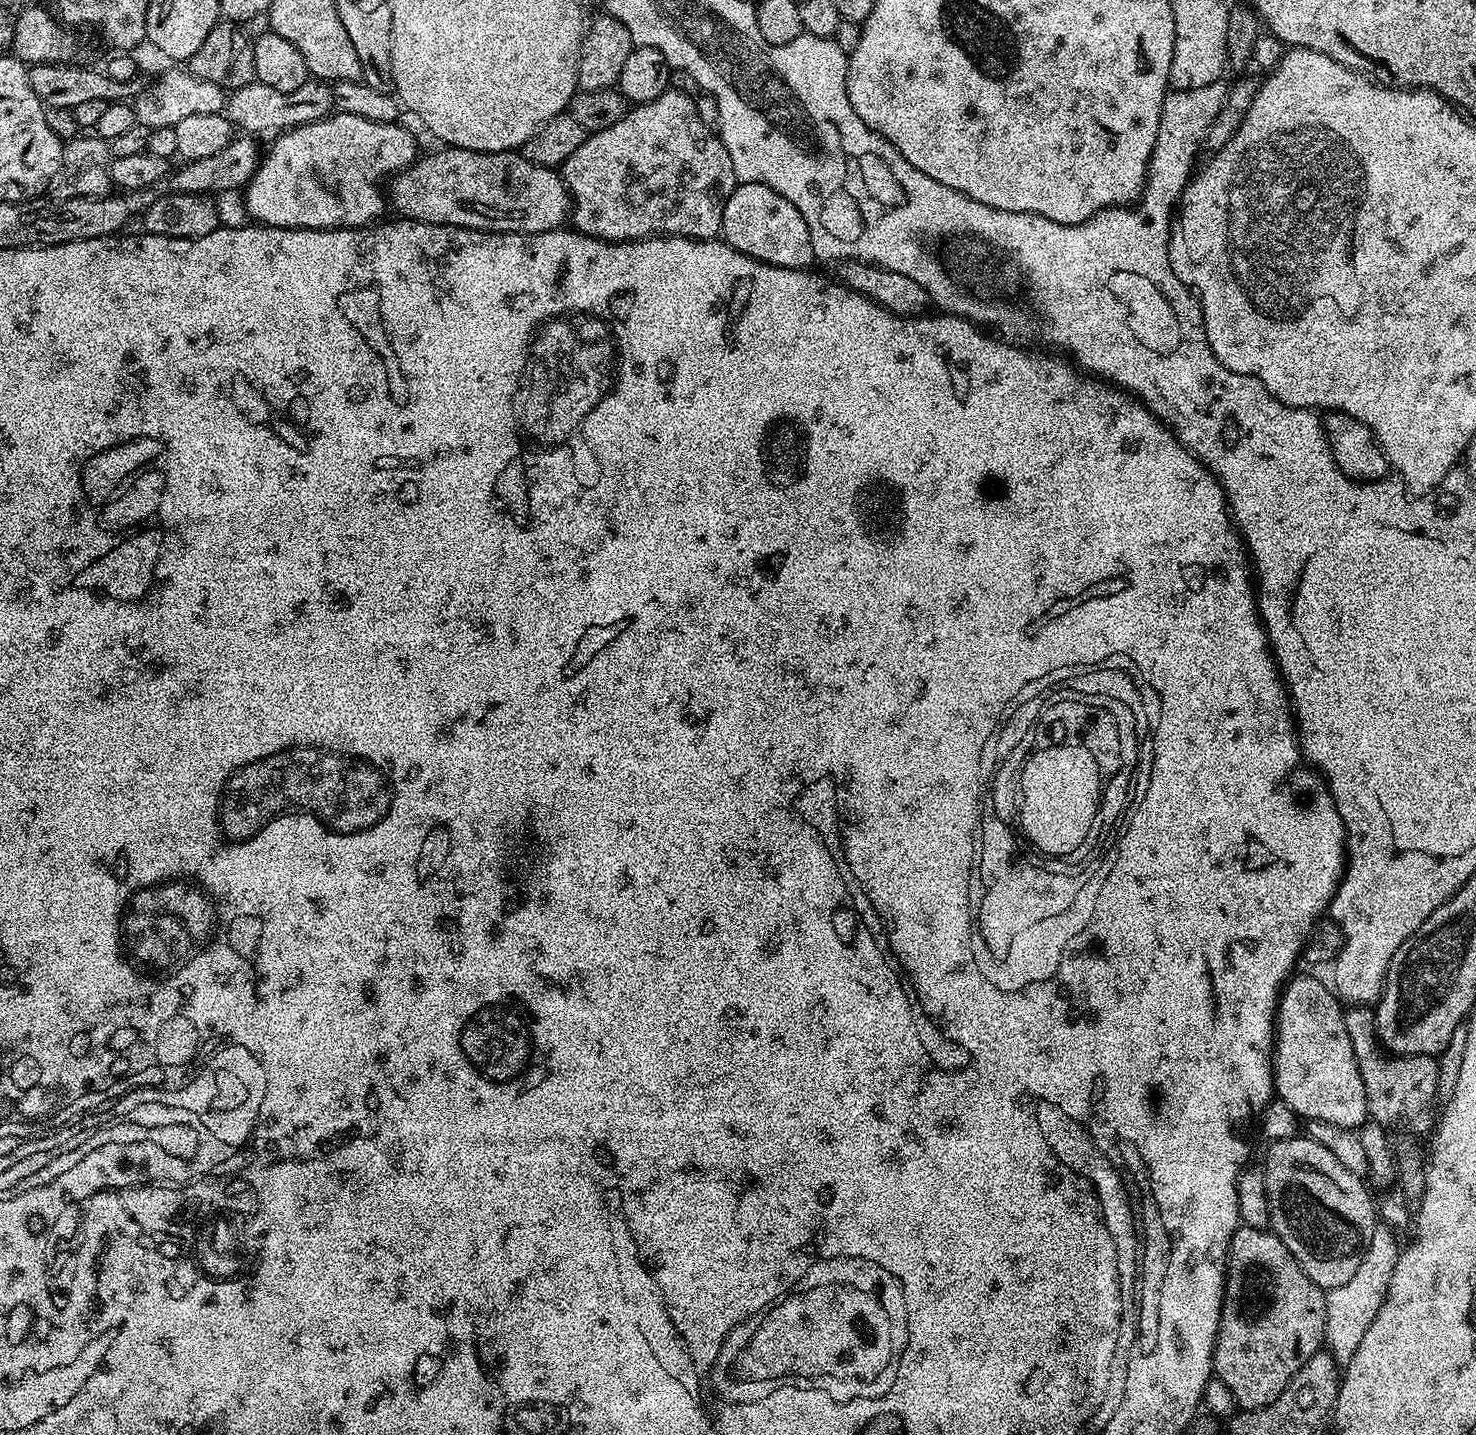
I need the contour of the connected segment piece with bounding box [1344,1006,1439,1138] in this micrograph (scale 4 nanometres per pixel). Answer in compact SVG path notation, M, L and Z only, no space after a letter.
M1368 1006L1344 1008L1346 1034L1354 1046L1354 1058L1366 1086L1368 1115L1389 1129L1411 1132L1424 1138L1433 1131L1438 1119L1439 1066L1435 1056L1398 1056L1389 1054L1376 1037L1376 1013Z

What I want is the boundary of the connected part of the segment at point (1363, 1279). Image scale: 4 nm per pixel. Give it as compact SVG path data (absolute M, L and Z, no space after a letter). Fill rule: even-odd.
M1398 1190L1392 1193L1393 1196L1385 1198L1384 1204L1382 1200L1380 1216L1383 1222L1377 1223L1374 1238L1370 1242L1362 1262L1358 1265L1358 1270L1354 1270L1354 1278L1350 1278L1350 1282L1342 1282L1342 1286L1329 1288L1326 1292L1324 1338L1327 1351L1332 1353L1332 1357L1337 1362L1346 1362L1350 1358L1354 1358L1354 1350L1358 1350L1358 1342L1362 1342L1366 1330L1370 1330L1370 1322L1374 1322L1374 1318L1386 1298L1388 1283L1394 1274L1397 1257L1402 1251L1401 1245L1396 1245L1396 1236L1388 1224L1404 1224L1407 1220L1409 1223L1410 1215L1403 1202L1403 1194Z

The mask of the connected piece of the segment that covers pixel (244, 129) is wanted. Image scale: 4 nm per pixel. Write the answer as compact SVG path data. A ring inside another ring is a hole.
M309 78L293 92L274 90L274 86L253 82L241 88L231 89L226 96L228 120L244 134L257 134L256 132L279 134L290 128L300 128L304 124L323 120L333 108L332 84L315 78Z

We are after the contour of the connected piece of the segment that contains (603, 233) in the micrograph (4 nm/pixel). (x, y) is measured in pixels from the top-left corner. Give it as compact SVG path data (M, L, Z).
M669 90L663 92L658 98L654 98L650 102L645 104L637 104L629 107L627 114L618 121L614 126L606 126L606 130L601 132L593 132L585 139L582 146L578 146L578 150L574 150L574 154L570 154L570 158L566 158L566 162L562 165L562 175L564 177L564 184L568 187L568 194L572 197L572 211L570 213L570 224L573 229L587 236L593 236L599 240L645 240L647 236L684 236L688 240L715 240L720 236L720 227L722 226L722 210L726 206L726 198L730 198L730 194L735 190L737 186L737 178L734 174L734 162L730 162L730 154L726 150L726 146L721 142L719 135L715 131L707 129L702 124L702 120L698 116L698 110L696 109L696 101L693 97L687 96L684 93Z

